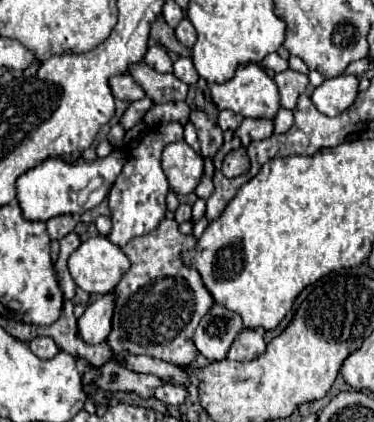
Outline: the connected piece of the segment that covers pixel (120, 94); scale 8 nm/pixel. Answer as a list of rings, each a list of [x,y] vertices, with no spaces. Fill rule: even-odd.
[[[122,73],[122,75],[114,75],[110,77],[110,89],[112,89],[112,95],[116,99],[122,99],[122,101],[136,101],[136,99],[142,99],[146,93],[134,83],[134,79],[128,75],[128,73]]]

